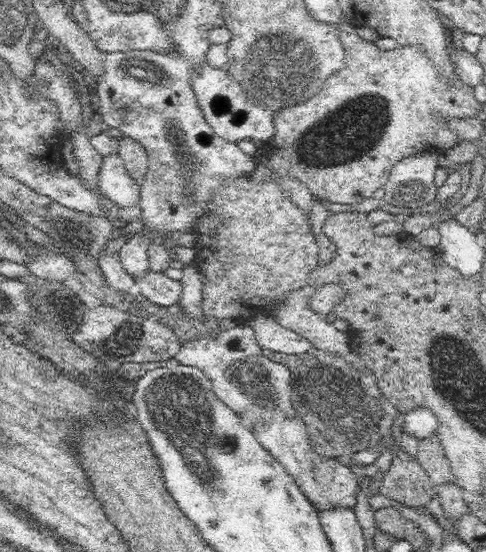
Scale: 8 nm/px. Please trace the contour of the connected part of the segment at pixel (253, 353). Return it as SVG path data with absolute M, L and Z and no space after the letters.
M241 323L228 329L220 328L215 338L182 337L182 347L174 357L181 364L199 368L207 376L219 400L239 415L244 428L249 429L261 446L295 479L315 510L353 509L357 504L360 479L339 459L322 457L315 451L305 423L295 416L291 404L291 370L263 356L251 325Z

